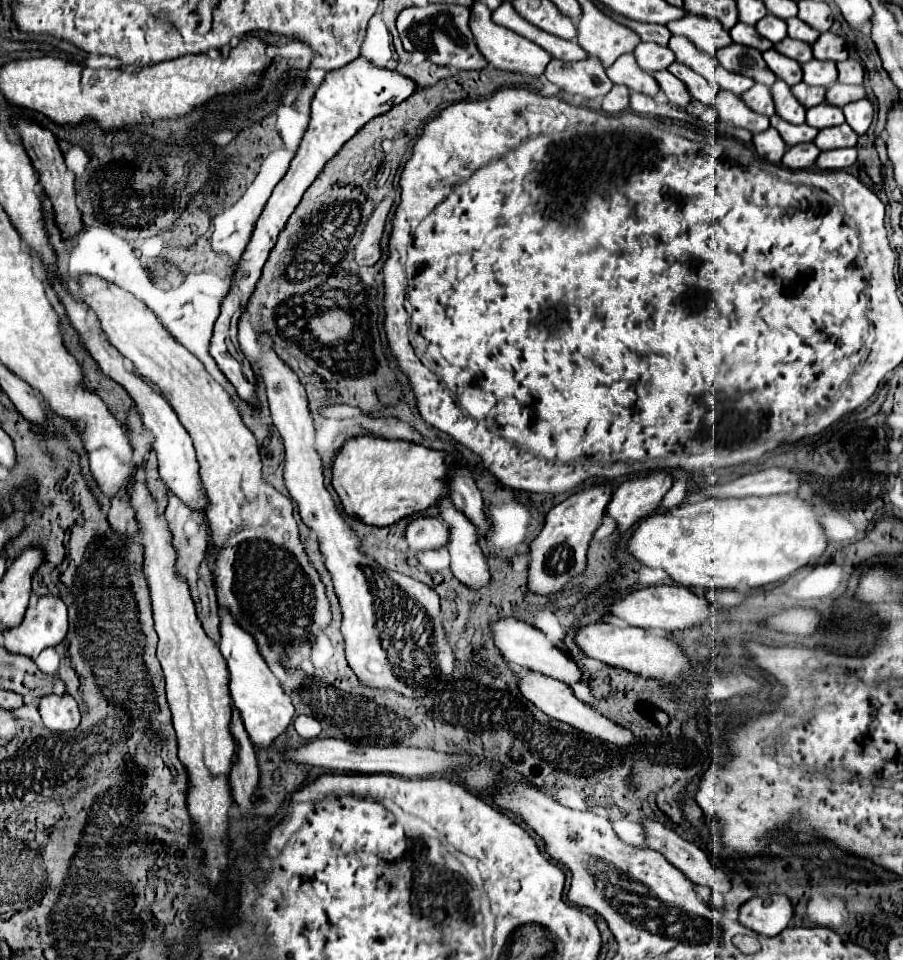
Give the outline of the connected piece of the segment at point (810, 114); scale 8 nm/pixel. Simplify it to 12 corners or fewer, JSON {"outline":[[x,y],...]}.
{"outline":[[827,102],[807,110],[807,124],[821,130],[843,124],[843,112]]}

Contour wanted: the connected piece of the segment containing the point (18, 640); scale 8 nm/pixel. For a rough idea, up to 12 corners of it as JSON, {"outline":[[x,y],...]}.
{"outline":[[43,596],[3,634],[11,654],[37,658],[67,634],[67,606]]}

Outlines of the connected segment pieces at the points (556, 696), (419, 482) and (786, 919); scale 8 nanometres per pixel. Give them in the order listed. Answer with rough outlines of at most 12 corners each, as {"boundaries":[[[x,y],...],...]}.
{"boundaries":[[[529,670],[519,688],[549,718],[615,746],[633,744],[621,724],[581,702],[565,682]],[[351,438],[333,462],[349,516],[391,526],[449,498],[443,450]],[[785,894],[753,896],[739,922],[757,934],[777,936],[795,914]]]}

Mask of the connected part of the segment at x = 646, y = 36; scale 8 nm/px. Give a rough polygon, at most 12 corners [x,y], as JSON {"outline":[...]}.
{"outline":[[615,14],[613,20],[637,32],[645,42],[667,46],[671,32],[667,26],[645,26]]}

